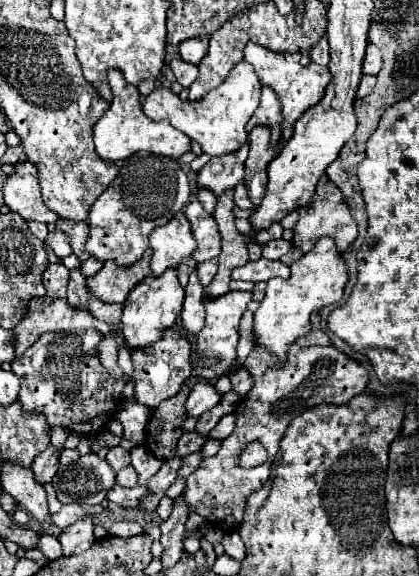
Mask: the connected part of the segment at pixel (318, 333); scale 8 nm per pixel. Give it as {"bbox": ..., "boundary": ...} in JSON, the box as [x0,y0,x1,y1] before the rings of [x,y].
{"bbox":[297,313,331,347],"boundary":[[[319,313],[311,315],[313,329],[311,329],[311,331],[309,331],[305,337],[297,339],[297,345],[301,345],[301,347],[311,347],[311,345],[331,345],[331,341],[329,341],[329,335],[321,331],[321,323],[319,323],[319,321],[321,321]]]}

